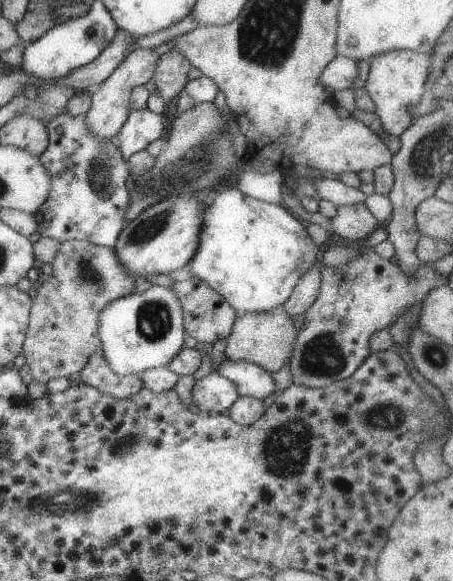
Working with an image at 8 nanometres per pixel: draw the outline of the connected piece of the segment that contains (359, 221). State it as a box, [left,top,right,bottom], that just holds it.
[329,203,381,243]

